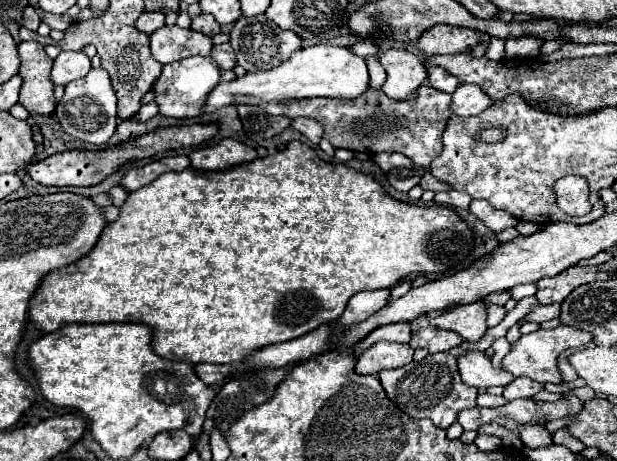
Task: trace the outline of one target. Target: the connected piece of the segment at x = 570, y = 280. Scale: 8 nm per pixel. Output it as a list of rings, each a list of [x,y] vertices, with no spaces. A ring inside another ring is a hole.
[[[573,265],[569,269],[565,269],[563,273],[555,275],[555,277],[547,277],[541,279],[537,283],[537,301],[541,305],[551,305],[551,303],[563,303],[565,297],[577,289],[579,285],[585,283],[593,283],[593,281],[601,281],[601,265],[597,267],[581,267],[581,265]]]

